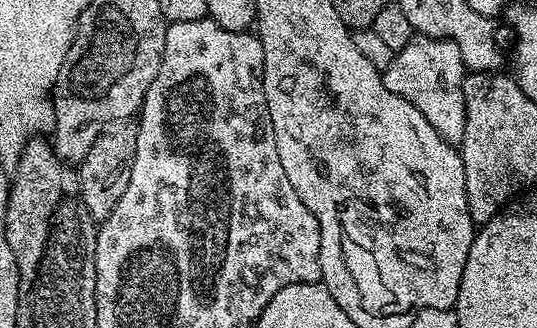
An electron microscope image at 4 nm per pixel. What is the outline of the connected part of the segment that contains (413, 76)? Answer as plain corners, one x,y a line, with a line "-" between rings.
415,36
404,48
395,53
394,58
381,71
382,83
388,92
408,100
412,108
418,109
424,120
440,132
448,143
461,143
464,136
464,80
468,71
460,56
460,48
446,38
428,38

